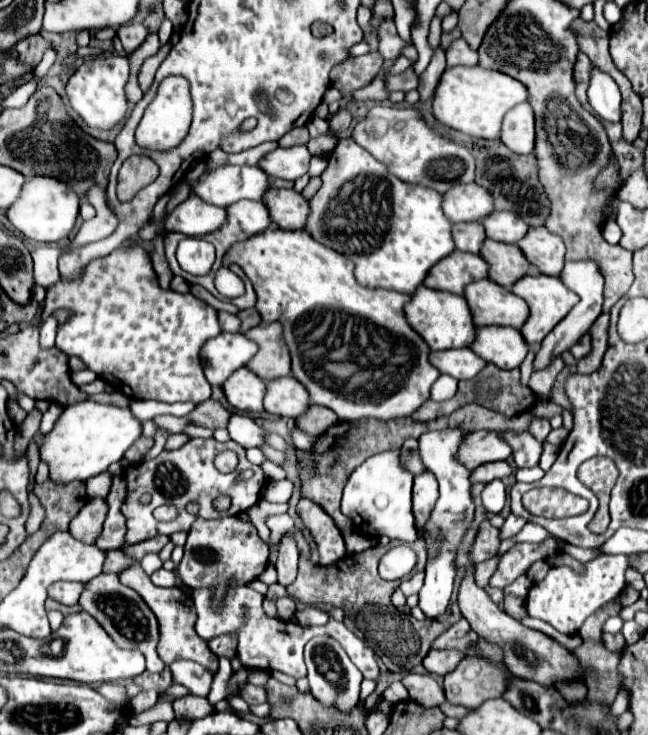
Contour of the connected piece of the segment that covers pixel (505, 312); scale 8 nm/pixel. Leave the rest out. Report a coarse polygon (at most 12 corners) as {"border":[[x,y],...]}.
{"border":[[491,279],[463,295],[477,327],[521,329],[527,303]]}

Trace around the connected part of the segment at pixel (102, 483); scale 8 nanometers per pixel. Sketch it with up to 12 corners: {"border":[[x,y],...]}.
{"border":[[109,471],[87,481],[87,495],[105,499],[113,475]]}

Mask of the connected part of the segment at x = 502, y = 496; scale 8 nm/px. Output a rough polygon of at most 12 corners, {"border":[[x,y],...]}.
{"border":[[501,481],[487,483],[481,499],[489,513],[501,513],[507,501]]}

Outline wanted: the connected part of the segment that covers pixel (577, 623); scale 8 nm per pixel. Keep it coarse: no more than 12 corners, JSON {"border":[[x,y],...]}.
{"border":[[627,555],[551,567],[529,617],[573,635],[625,587]]}

